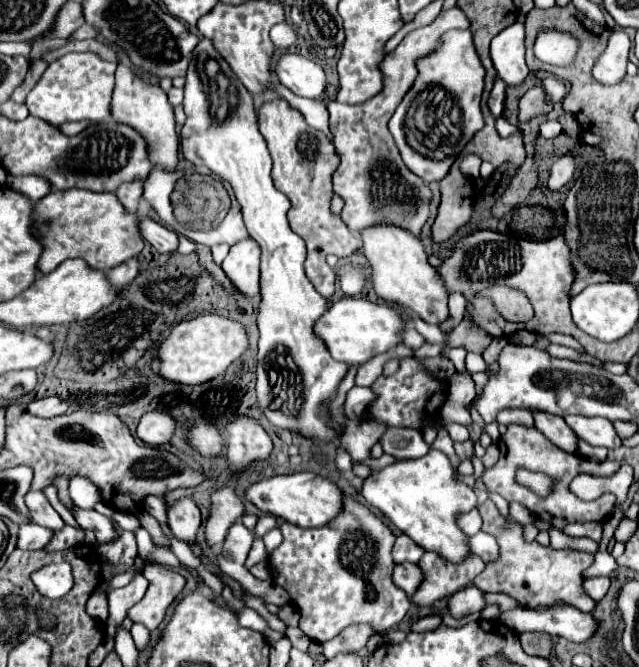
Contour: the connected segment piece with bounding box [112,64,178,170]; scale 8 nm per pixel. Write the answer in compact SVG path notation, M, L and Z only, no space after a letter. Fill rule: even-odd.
M120 64L116 70L116 88L112 96L112 118L120 124L132 126L140 136L144 136L152 166L164 170L176 170L178 166L178 134L172 104L168 102L166 92L160 84L148 82L144 76L138 76L132 68Z

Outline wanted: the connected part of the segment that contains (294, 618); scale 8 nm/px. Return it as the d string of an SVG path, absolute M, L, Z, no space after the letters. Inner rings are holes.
M286 604L284 608L280 608L278 612L278 618L286 624L286 626L298 626L298 620L300 620L300 612L296 610L296 606L292 604Z

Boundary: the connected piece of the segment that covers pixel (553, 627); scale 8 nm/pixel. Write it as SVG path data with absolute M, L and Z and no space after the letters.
M572 606L568 608L550 608L546 612L538 612L532 608L516 608L500 614L500 622L514 630L522 632L546 632L550 636L562 636L570 642L586 642L598 630L598 622L592 614L580 612Z

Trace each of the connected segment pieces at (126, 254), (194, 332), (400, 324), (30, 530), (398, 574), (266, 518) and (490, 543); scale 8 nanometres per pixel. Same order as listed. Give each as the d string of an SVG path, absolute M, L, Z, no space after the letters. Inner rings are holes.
M56 190L34 202L32 210L36 236L42 244L38 272L48 274L68 258L82 258L94 270L110 270L144 248L138 232L136 214L126 214L114 194L98 194L88 190Z
M204 314L196 316L192 320L180 322L174 326L170 336L158 346L158 374L162 378L168 378L168 382L180 382L180 384L204 384L220 374L226 372L230 364L234 364L246 350L248 340L244 328L220 314Z
M342 298L332 302L332 306L316 320L314 334L328 346L334 360L346 364L364 364L376 354L400 342L398 332L404 328L404 318L388 304L374 304L364 298Z
M34 522L30 524L22 524L20 530L18 530L18 542L16 542L16 548L22 548L22 550L40 550L48 544L48 540L52 538L52 530L48 528L42 528Z
M398 564L394 566L394 572L392 572L392 582L404 590L408 596L412 596L416 592L416 588L420 586L420 580L422 580L422 574L418 570L416 564Z
M264 514L264 516L258 518L258 524L256 524L254 534L256 534L256 538L262 538L262 536L264 536L268 530L272 530L272 528L276 528L276 516Z
M478 532L476 536L470 538L470 546L472 546L472 552L476 556L480 556L486 564L498 560L498 542L492 534L486 534L486 532Z

